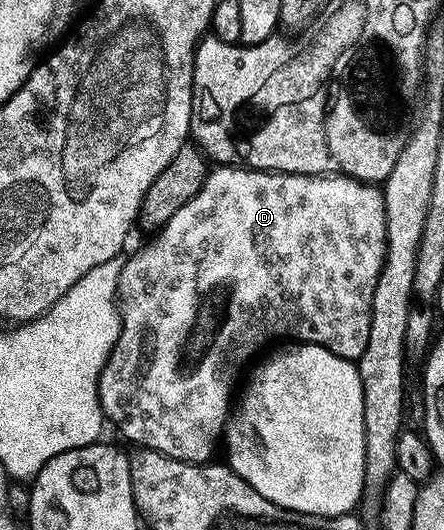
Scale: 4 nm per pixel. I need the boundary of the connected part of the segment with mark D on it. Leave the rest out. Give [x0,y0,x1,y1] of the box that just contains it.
[100,164,387,464]

